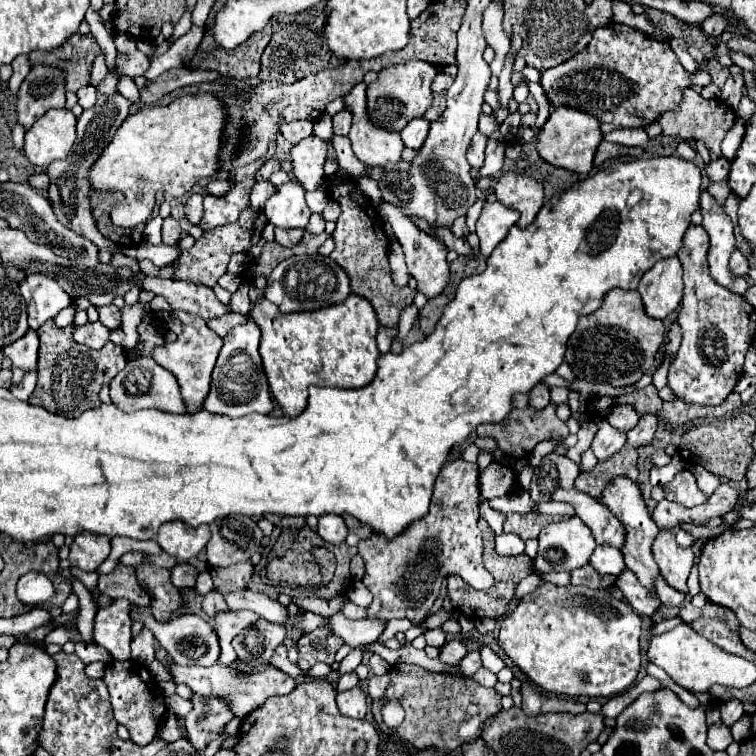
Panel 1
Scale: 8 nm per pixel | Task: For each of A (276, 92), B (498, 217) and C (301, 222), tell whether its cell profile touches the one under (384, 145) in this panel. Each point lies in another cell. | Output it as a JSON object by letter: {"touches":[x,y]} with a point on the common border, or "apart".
{"A":{"touches":[352,87]},"B":"apart","C":"apart"}

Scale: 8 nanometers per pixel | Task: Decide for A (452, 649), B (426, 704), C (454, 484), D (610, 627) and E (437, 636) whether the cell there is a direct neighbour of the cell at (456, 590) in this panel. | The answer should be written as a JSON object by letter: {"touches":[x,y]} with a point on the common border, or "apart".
{"A":"apart","B":"apart","C":{"touches":[481,561]},"D":{"touches":[508,610]},"E":"apart"}

